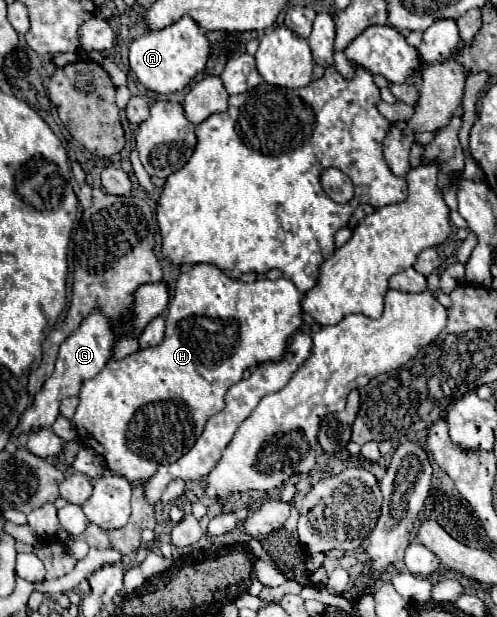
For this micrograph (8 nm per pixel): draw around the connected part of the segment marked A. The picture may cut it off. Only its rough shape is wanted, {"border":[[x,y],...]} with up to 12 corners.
{"border":[[191,17],[129,47],[147,89],[183,91],[205,69],[209,41]]}

